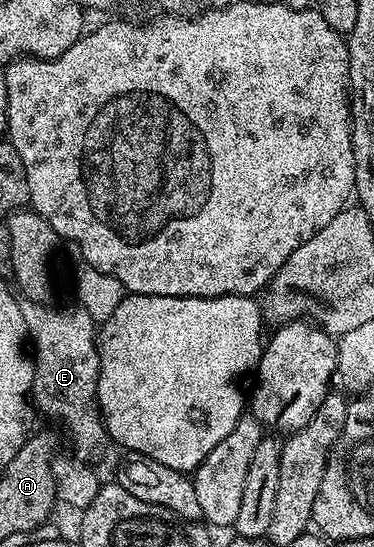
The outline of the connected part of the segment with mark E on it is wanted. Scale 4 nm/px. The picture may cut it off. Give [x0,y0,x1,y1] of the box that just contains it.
[21,298,107,461]

